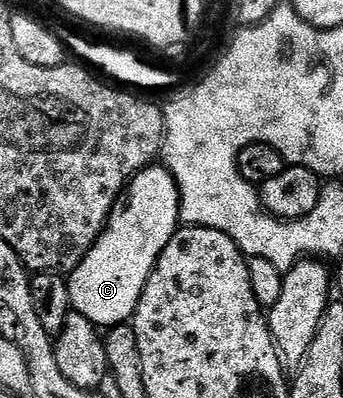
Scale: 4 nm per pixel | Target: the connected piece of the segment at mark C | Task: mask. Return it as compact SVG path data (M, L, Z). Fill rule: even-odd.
M153 164L145 170L139 170L124 187L124 191L116 197L112 211L108 213L108 224L100 233L98 241L90 248L90 252L86 252L78 268L74 268L71 274L67 275L72 310L86 316L86 320L90 320L98 328L125 325L136 313L136 305L146 288L146 280L158 256L164 251L166 244L170 244L180 225L180 189L168 167Z

